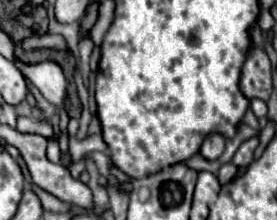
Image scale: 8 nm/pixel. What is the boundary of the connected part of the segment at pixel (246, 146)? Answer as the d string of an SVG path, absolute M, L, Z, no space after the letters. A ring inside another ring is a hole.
M258 137L246 139L246 141L238 147L236 155L232 157L232 163L238 165L238 167L246 167L246 165L250 165L250 163L252 163L252 157L254 157L254 149L258 147L258 143L260 143Z

